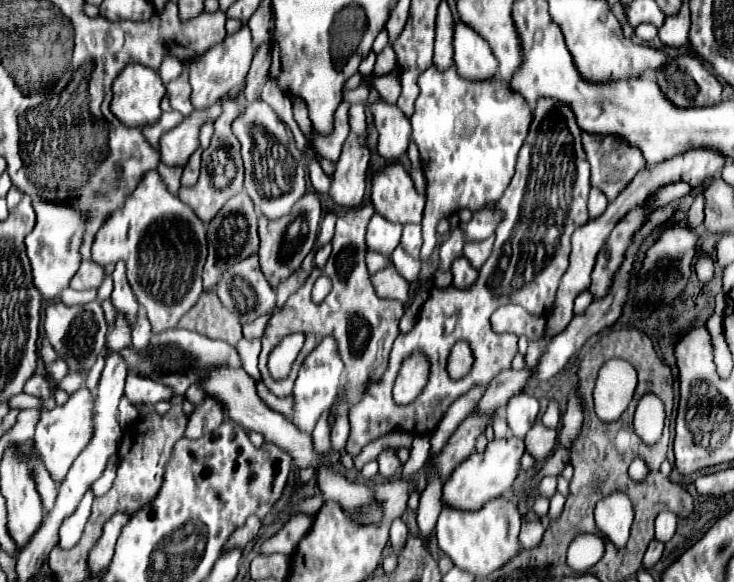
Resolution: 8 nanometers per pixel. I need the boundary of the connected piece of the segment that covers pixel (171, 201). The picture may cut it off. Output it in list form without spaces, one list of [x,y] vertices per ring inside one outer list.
[[[156,170],[148,172],[142,184],[128,196],[124,208],[106,220],[92,246],[92,260],[96,264],[108,266],[118,260],[126,262],[128,282],[154,334],[176,328],[180,318],[198,302],[206,256],[206,224],[190,206],[168,192]]]

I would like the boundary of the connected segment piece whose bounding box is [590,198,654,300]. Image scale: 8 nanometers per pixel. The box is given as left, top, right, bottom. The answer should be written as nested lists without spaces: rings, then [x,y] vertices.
[[[646,198],[642,204],[632,208],[612,230],[610,238],[606,240],[604,248],[600,250],[600,254],[596,258],[596,266],[592,272],[590,292],[594,294],[596,300],[604,298],[608,294],[612,280],[626,258],[626,250],[632,246],[634,234],[646,224],[648,214],[652,214],[652,212],[654,212],[654,206]]]

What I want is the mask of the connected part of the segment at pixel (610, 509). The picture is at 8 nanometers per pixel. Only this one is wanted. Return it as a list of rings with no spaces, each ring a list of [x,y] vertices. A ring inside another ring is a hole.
[[[612,492],[596,504],[596,526],[616,546],[624,548],[634,520],[632,502],[624,492]]]

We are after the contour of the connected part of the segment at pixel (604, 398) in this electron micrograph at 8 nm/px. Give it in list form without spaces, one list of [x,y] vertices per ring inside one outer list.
[[[608,360],[596,378],[594,408],[602,422],[614,422],[628,408],[636,388],[636,370],[626,360]]]

